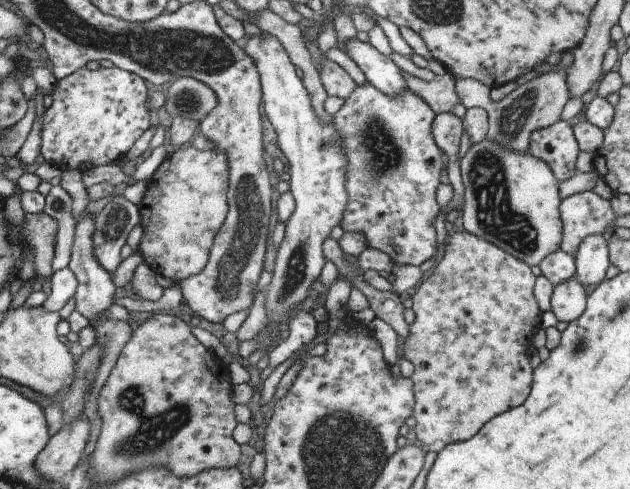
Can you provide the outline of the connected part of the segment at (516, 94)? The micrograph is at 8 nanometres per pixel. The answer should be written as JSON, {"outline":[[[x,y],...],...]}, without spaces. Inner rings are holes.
{"outline":[[[571,51],[561,54],[561,59],[555,65],[559,64],[564,68],[542,73],[541,76],[517,85],[504,98],[495,102],[489,99],[490,88],[480,86],[480,82],[473,79],[455,79],[454,89],[458,100],[464,107],[481,107],[485,110],[488,118],[488,129],[484,138],[487,141],[493,142],[499,148],[504,148],[509,152],[525,153],[529,150],[530,134],[559,121],[561,109],[569,99],[566,72],[572,64]]]}

